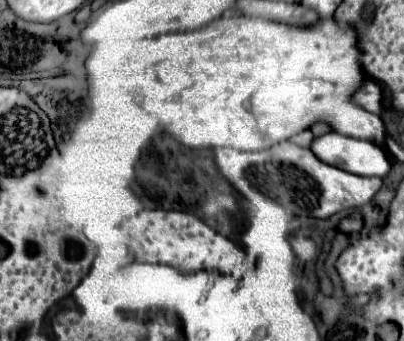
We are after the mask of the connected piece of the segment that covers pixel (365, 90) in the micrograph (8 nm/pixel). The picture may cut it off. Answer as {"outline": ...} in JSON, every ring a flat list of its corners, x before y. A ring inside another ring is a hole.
{"outline":[[365,79,363,85,355,91,353,103,363,107,365,111,379,113,381,111,381,89,373,79]]}

